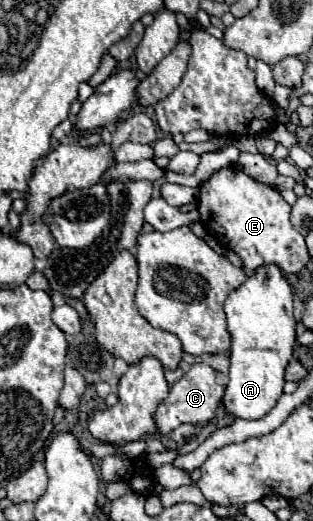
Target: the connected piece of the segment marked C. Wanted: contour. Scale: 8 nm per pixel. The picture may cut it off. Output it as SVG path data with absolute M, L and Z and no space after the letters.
M191 364L191 368L183 374L183 378L177 384L173 384L167 400L161 402L157 412L155 412L159 432L163 432L163 434L171 432L173 428L177 428L181 424L187 424L187 422L205 426L207 422L213 420L223 392L225 392L225 388L217 382L217 370L213 366L209 366L209 364Z

